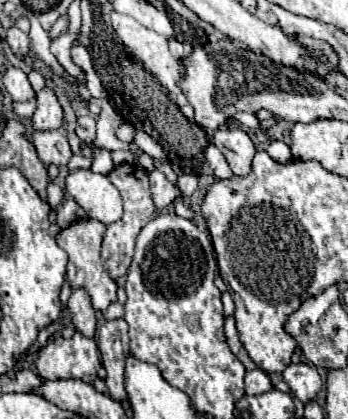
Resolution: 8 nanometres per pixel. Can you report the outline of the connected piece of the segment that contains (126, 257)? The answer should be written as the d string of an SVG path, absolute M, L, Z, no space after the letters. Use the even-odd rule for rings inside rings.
M120 164L116 166L110 174L108 174L110 182L120 190L123 200L124 216L120 222L114 222L108 226L106 234L104 234L104 242L102 242L102 260L104 260L104 266L108 270L108 274L118 280L122 276L126 276L128 272L128 266L132 262L132 256L134 256L134 242L136 242L136 236L140 234L142 226L146 226L146 222L150 222L154 218L154 202L150 198L150 182L148 182L148 172L136 164Z

